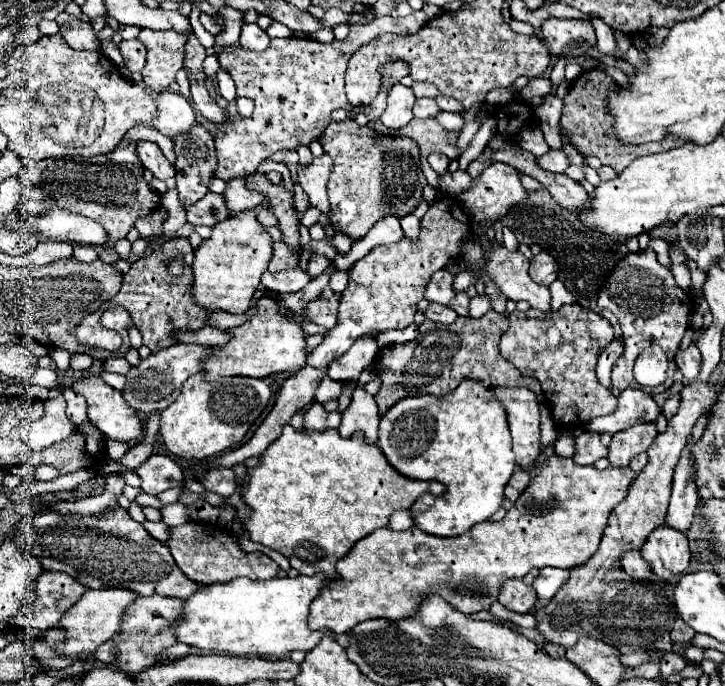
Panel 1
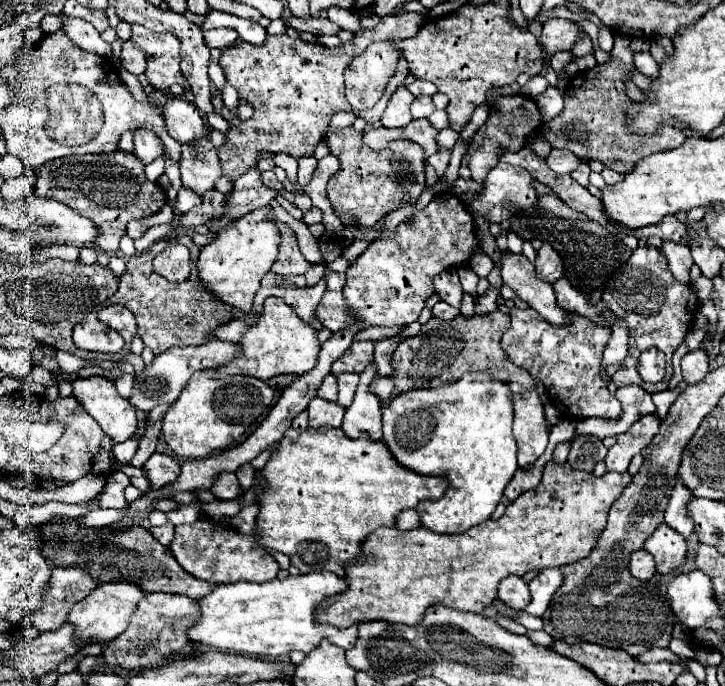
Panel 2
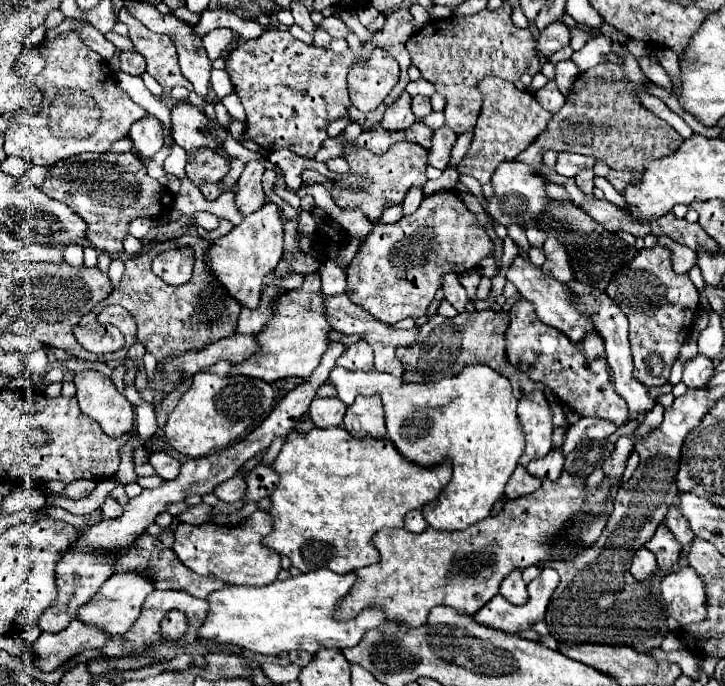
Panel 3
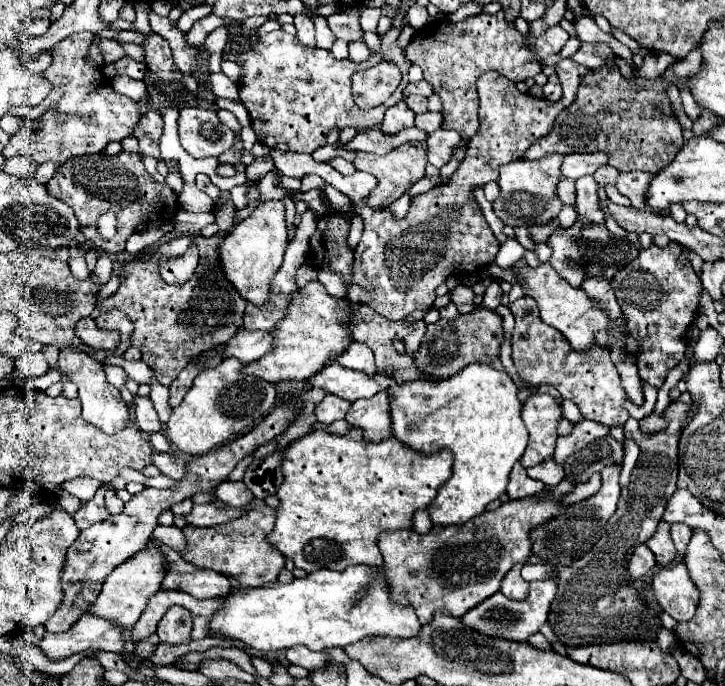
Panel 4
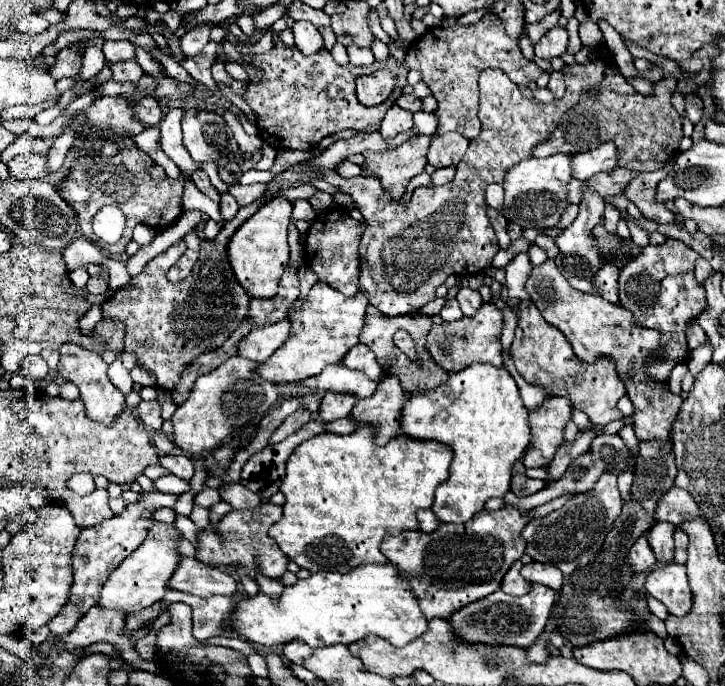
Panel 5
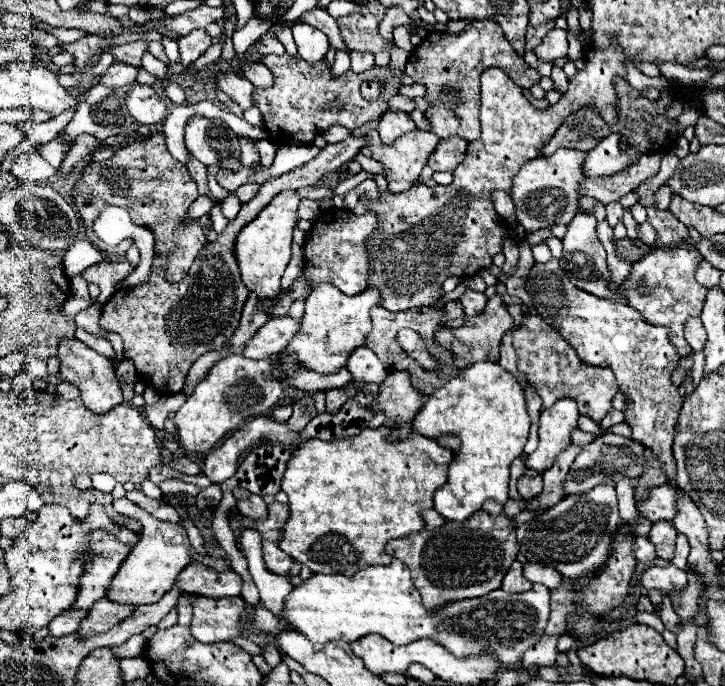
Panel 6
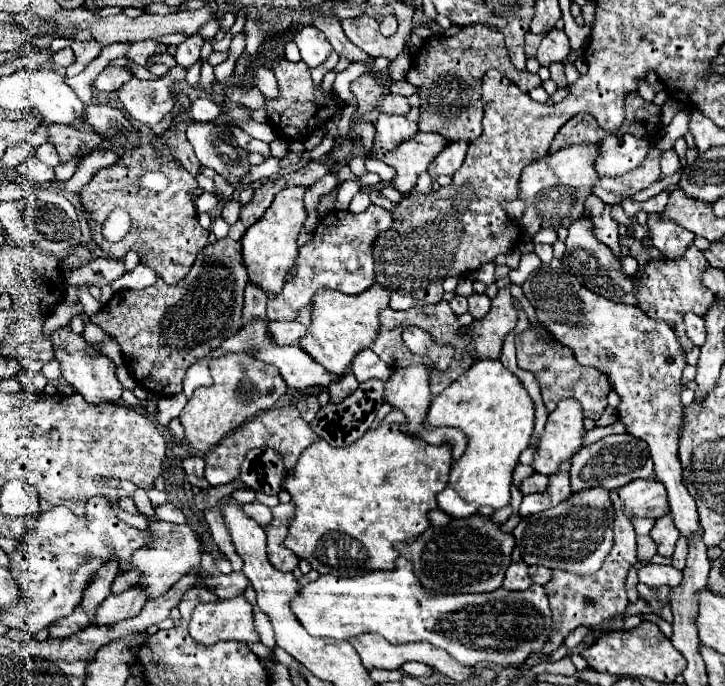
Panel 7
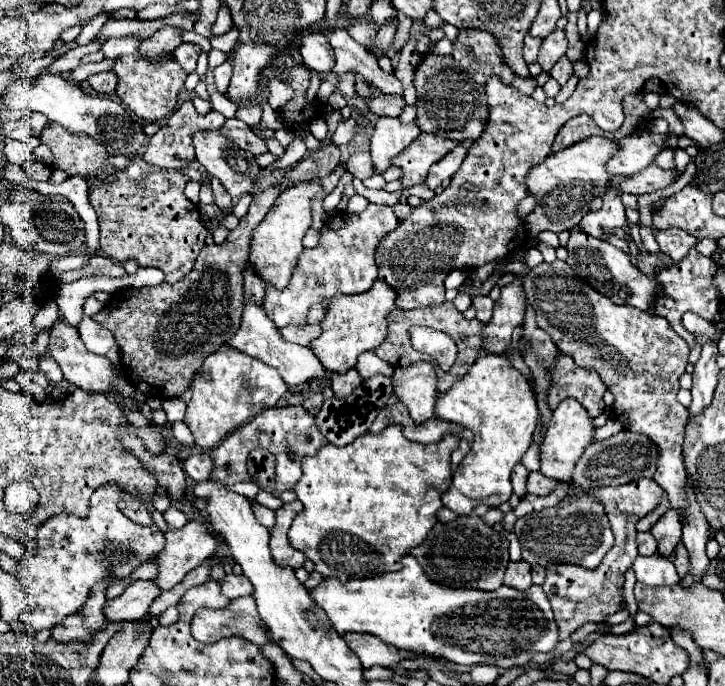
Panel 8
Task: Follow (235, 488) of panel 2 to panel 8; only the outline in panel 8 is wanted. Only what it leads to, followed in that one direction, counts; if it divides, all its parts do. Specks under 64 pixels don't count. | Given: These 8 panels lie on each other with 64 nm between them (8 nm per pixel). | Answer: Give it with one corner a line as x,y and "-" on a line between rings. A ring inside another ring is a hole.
254,502
254,504
252,504
252,512
254,512
256,520
258,520
262,526
266,526
266,528
272,528
272,526
274,526
274,520
276,520
274,510
264,508
264,506
260,506
258,502

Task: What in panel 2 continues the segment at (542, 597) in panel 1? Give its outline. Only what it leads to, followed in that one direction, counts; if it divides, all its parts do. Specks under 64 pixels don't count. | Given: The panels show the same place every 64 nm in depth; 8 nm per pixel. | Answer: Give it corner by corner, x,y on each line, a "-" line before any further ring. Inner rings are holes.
558,568
540,570
540,574
530,582
532,602
526,606
526,612
534,614
534,616
542,616
544,610
548,608
548,604
550,604
550,598
560,588
562,580
564,580
564,576

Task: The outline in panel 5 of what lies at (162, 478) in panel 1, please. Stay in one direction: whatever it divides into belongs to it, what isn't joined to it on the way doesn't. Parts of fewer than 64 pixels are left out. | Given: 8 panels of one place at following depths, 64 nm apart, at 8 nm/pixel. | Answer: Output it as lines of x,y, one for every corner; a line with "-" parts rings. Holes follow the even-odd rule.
160,456
158,464
182,480
190,480
194,476
194,462
186,456

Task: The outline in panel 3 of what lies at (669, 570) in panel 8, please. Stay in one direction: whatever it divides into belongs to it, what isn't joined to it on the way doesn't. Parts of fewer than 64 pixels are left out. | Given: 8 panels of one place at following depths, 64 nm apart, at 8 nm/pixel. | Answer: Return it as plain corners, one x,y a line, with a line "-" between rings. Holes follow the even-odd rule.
690,566
664,576
660,586
668,614
676,618
680,626
690,626
706,620
704,580
700,580
700,576

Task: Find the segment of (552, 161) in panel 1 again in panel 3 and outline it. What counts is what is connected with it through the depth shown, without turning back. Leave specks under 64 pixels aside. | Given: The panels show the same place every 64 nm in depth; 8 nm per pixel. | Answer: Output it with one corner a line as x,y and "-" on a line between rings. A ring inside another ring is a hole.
560,152
556,158
556,172
562,176
576,176
580,170
584,168
592,168
594,166
594,158
592,156
582,156
582,154
572,154
572,152

